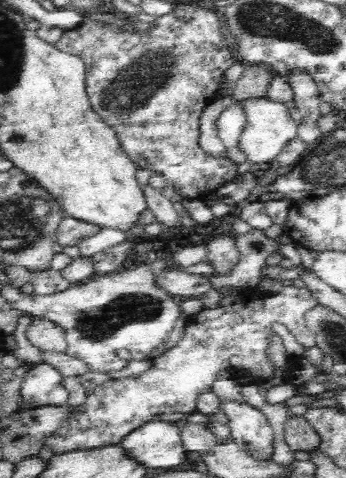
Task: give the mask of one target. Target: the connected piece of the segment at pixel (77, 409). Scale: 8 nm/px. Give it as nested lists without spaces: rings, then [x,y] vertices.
[[[285,282],[282,291],[276,295],[254,296],[251,289],[233,289],[227,294],[220,290],[219,293],[221,297],[219,307],[204,307],[197,315],[193,315],[186,324],[185,335],[178,339],[178,343],[166,353],[153,358],[152,369],[146,369],[136,377],[113,378],[105,381],[88,392],[82,405],[68,405],[69,416],[43,439],[43,446],[50,449],[54,455],[64,455],[72,451],[92,451],[108,445],[119,445],[123,437],[138,429],[143,423],[154,419],[156,414],[196,412],[195,399],[203,391],[211,389],[215,375],[220,370],[228,370],[235,378],[244,374],[252,374],[257,379],[268,377],[272,373],[272,366],[266,355],[267,339],[273,332],[272,327],[275,322],[286,326],[304,349],[314,347],[314,334],[306,328],[304,315],[308,308],[318,303],[305,287],[296,287],[291,282]]]

